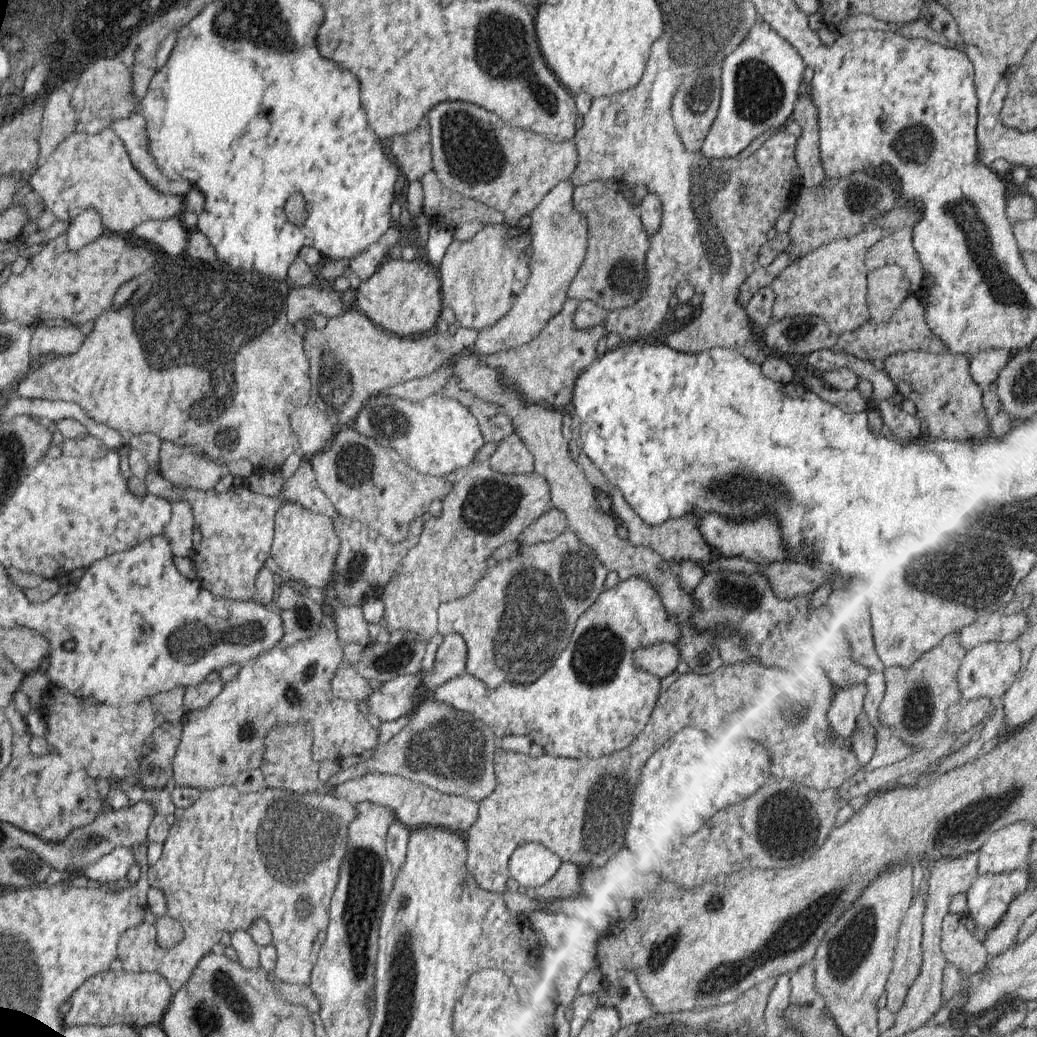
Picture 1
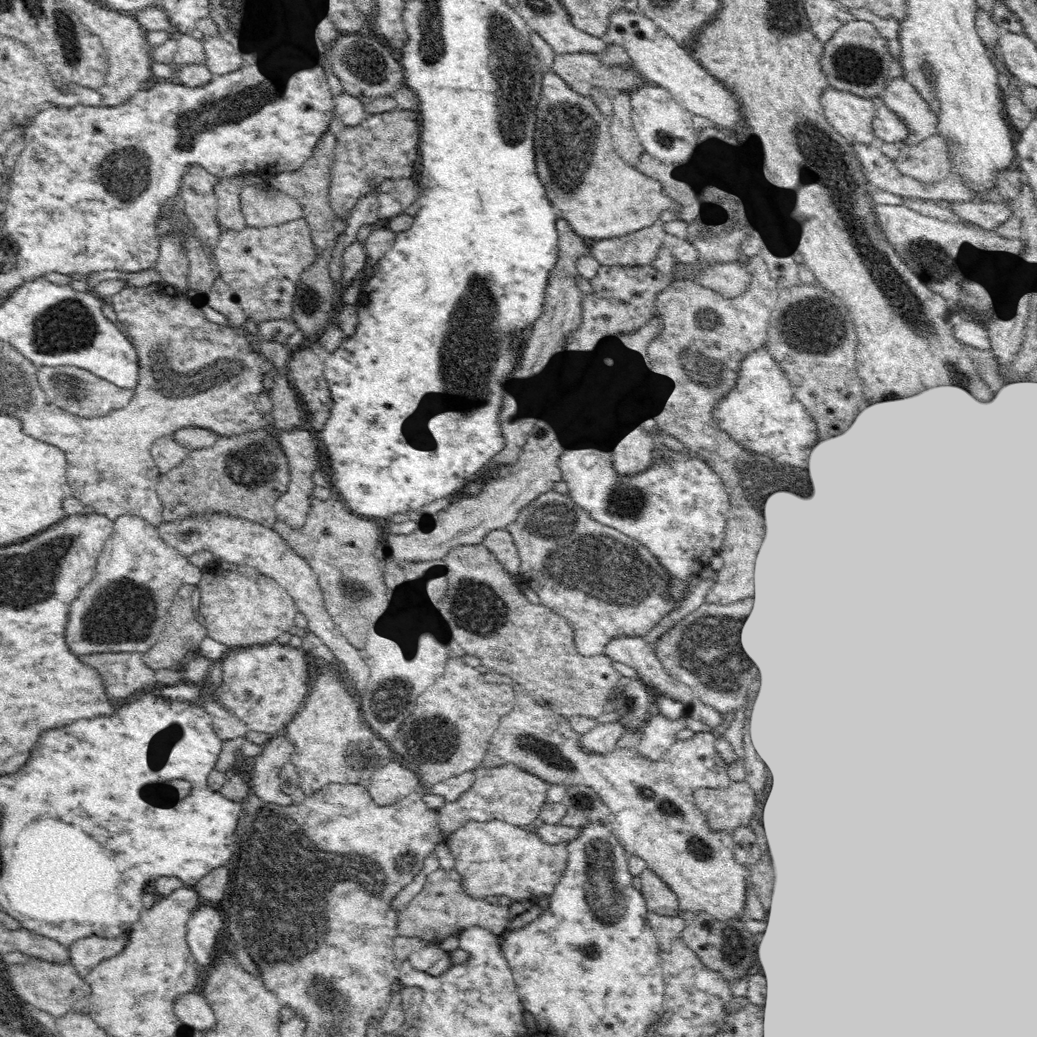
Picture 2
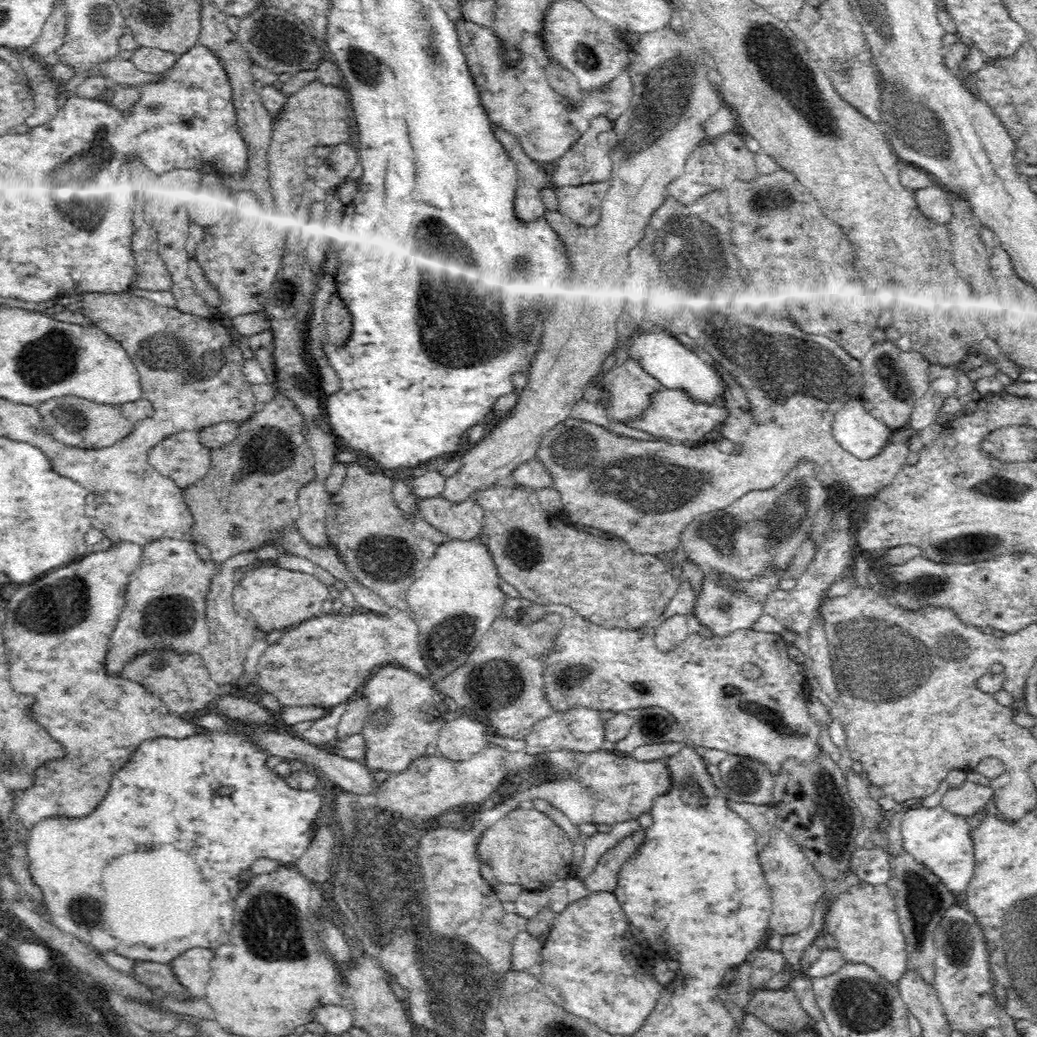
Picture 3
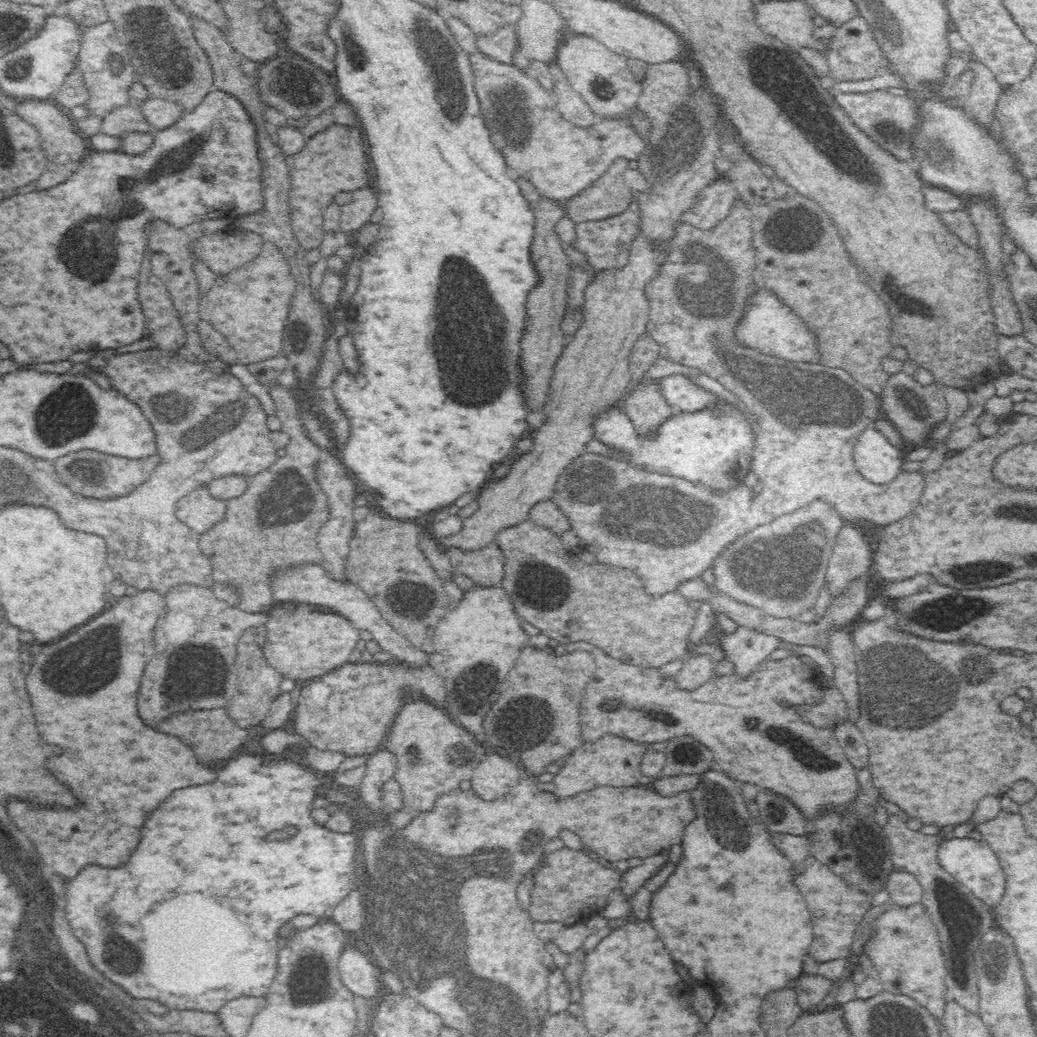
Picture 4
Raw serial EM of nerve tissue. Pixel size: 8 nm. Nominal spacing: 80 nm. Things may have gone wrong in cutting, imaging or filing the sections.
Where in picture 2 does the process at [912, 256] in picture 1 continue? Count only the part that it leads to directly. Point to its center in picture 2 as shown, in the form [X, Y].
[228, 216]

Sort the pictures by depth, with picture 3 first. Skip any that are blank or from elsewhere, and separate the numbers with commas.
3, 4, 2, 1

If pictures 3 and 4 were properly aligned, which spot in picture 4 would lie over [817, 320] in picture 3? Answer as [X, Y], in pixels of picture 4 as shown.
[823, 343]

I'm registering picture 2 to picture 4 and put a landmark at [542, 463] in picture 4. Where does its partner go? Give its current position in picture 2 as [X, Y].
[505, 484]

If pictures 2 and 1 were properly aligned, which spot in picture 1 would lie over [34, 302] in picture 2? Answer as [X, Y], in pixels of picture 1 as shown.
[790, 50]

